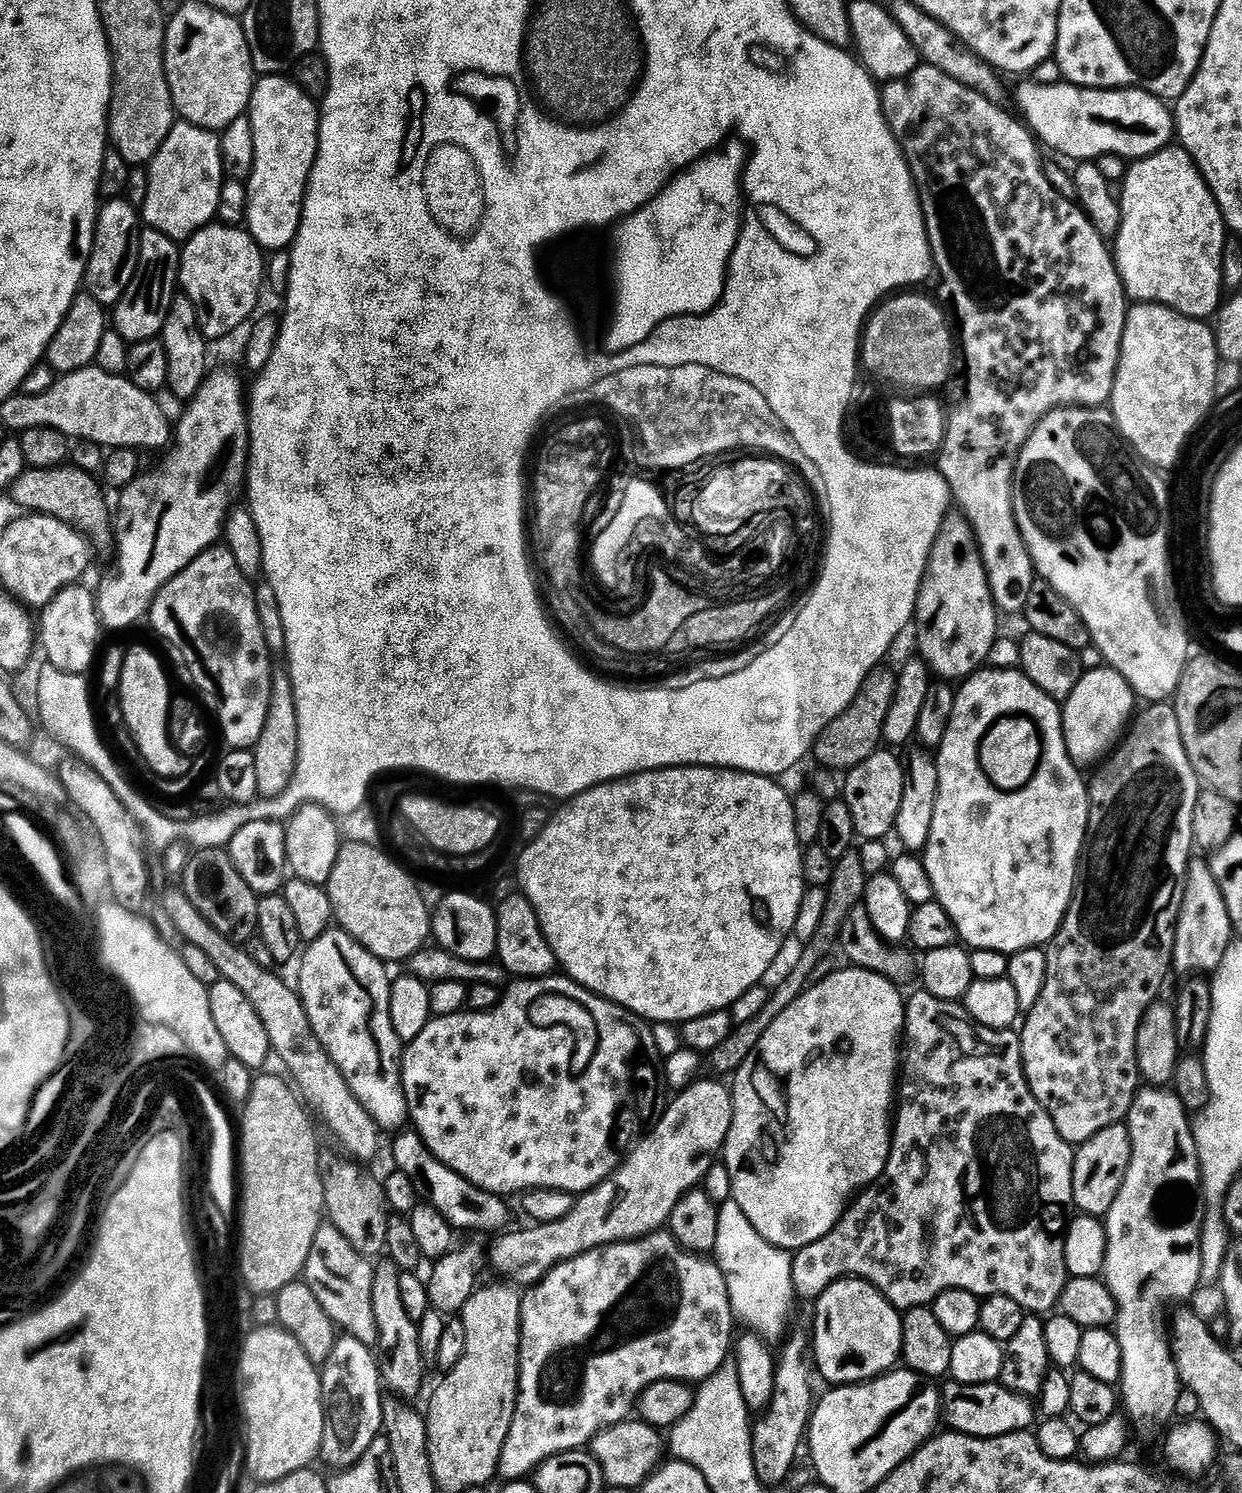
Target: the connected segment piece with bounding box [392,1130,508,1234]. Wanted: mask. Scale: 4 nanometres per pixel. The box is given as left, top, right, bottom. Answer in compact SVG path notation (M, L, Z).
M415 1130L399 1131L392 1142L394 1158L397 1171L404 1172L412 1182L428 1191L427 1199L433 1208L438 1209L441 1214L452 1225L453 1229L464 1232L494 1232L499 1233L508 1222L508 1208L501 1197L495 1196L493 1192L484 1192L475 1188L469 1180L462 1178L457 1172L447 1168L433 1152L424 1144L424 1140Z

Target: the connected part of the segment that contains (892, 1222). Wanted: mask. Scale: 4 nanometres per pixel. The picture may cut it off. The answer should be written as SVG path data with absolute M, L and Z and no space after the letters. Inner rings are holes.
M916 1032L916 1040L912 1040L912 1052L906 1048L902 1052L902 1064L907 1066L908 1072L902 1068L898 1072L898 1099L894 1104L894 1123L892 1126L892 1148L889 1150L888 1161L885 1170L888 1172L888 1180L892 1180L892 1184L888 1184L888 1188L884 1188L884 1184L880 1184L880 1188L871 1188L869 1192L866 1188L864 1191L868 1194L868 1200L876 1200L876 1192L880 1192L880 1196L892 1196L892 1200L896 1200L896 1180L900 1180L900 1200L908 1200L908 1204L900 1204L900 1208L904 1208L904 1216L884 1216L884 1220L880 1220L880 1216L872 1216L872 1212L868 1212L868 1200L861 1200L857 1195L855 1198L860 1201L860 1216L856 1216L856 1212L851 1212L852 1220L848 1220L848 1224L844 1224L844 1228L840 1228L840 1232L836 1232L836 1236L832 1236L832 1240L825 1240L824 1244L814 1242L816 1248L806 1246L808 1252L804 1251L804 1256L792 1258L792 1263L796 1265L796 1281L792 1284L800 1284L800 1289L796 1291L797 1297L818 1298L825 1290L832 1285L835 1280L843 1280L855 1274L857 1277L870 1281L883 1296L887 1296L888 1301L898 1309L907 1310L911 1308L923 1308L931 1305L939 1296L953 1290L963 1290L974 1293L978 1298L987 1298L989 1296L1004 1295L1013 1299L1014 1302L1020 1304L1020 1307L1032 1314L1051 1313L1053 1309L1060 1303L1060 1296L1064 1293L1064 1287L1068 1285L1069 1275L1068 1268L1064 1265L1064 1237L1060 1236L1053 1240L1047 1241L1045 1237L1040 1237L1040 1242L1022 1242L1022 1238L1017 1234L1005 1234L1000 1236L1000 1226L1002 1230L1002 1214L1000 1211L1000 1085L1004 1083L1002 1078L987 1078L980 1080L972 1075L972 1055L971 1051L963 1052L959 1048L956 1040L944 1041L944 1036L940 1036L940 1044L920 1044L920 1032Z

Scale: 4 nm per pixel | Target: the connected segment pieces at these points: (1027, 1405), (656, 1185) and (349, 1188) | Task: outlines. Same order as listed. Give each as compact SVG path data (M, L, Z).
M952 1382L949 1385L949 1388L943 1389L942 1392L942 1412L946 1420L948 1416L949 1429L960 1432L963 1436L1005 1436L1011 1432L1022 1432L1033 1427L1033 1401L1028 1396L1012 1392L999 1382L982 1385L962 1385Z
M708 1078L697 1079L700 1088L691 1084L675 1098L664 1112L660 1125L641 1142L632 1157L625 1159L604 1183L585 1192L584 1204L592 1204L592 1212L584 1212L584 1228L596 1224L604 1228L604 1240L618 1244L621 1240L641 1240L669 1223L671 1212L685 1193L703 1181L712 1167L712 1155L719 1153L728 1137L732 1121L732 1089Z
M356 1162L327 1165L324 1176L324 1207L331 1227L336 1228L351 1242L353 1248L365 1258L373 1258L387 1249L387 1230L390 1209L385 1203L384 1185L376 1181L367 1171L360 1172Z

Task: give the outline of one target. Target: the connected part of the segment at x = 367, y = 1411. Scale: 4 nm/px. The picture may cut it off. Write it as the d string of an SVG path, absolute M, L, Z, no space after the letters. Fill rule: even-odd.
M341 1335L333 1345L330 1358L321 1369L321 1388L326 1396L340 1393L342 1399L334 1404L336 1411L329 1413L320 1447L323 1460L334 1470L345 1470L355 1465L383 1431L384 1388L380 1377L379 1361L369 1345L353 1336Z

